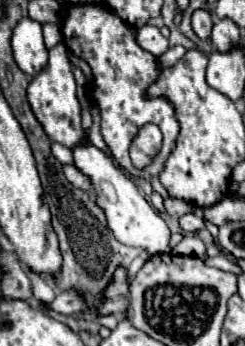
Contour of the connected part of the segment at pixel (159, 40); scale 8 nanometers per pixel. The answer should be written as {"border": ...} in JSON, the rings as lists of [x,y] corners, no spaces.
{"border":[[[144,25],[140,27],[138,31],[138,45],[146,51],[150,51],[152,55],[160,57],[162,53],[166,53],[168,49],[168,39],[160,33],[158,27],[152,27],[152,25]]]}

